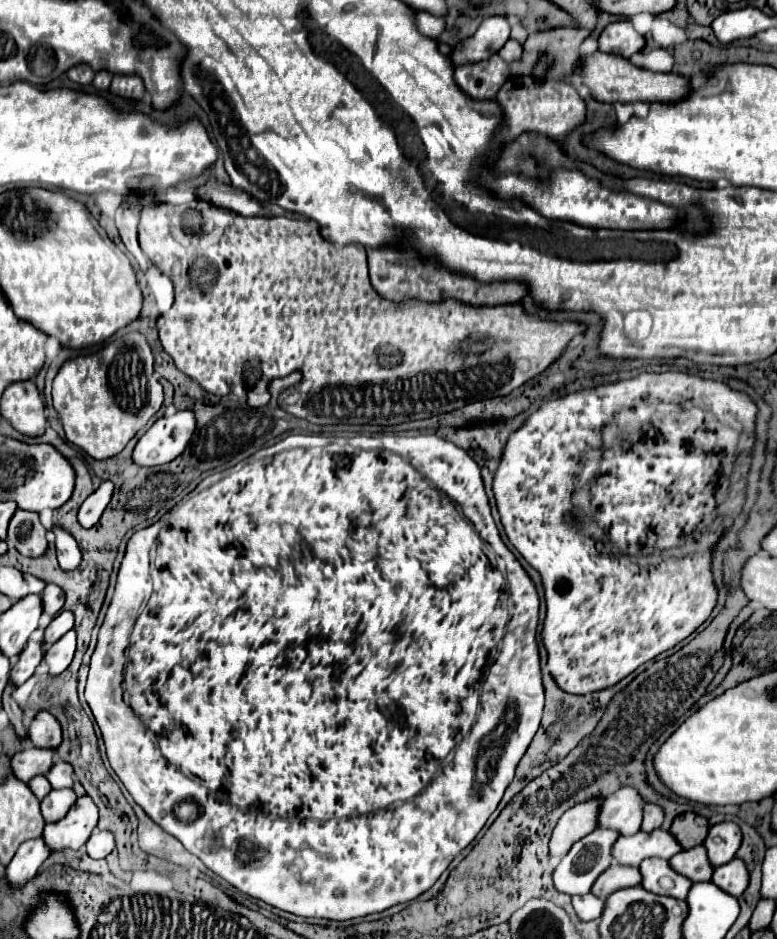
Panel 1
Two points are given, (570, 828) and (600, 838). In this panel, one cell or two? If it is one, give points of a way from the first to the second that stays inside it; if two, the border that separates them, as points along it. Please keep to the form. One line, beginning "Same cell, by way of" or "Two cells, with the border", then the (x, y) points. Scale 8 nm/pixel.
Two cells, with the border (554, 868), (557, 868), (563, 857), (569, 853), (579, 839), (586, 837), (598, 827)

